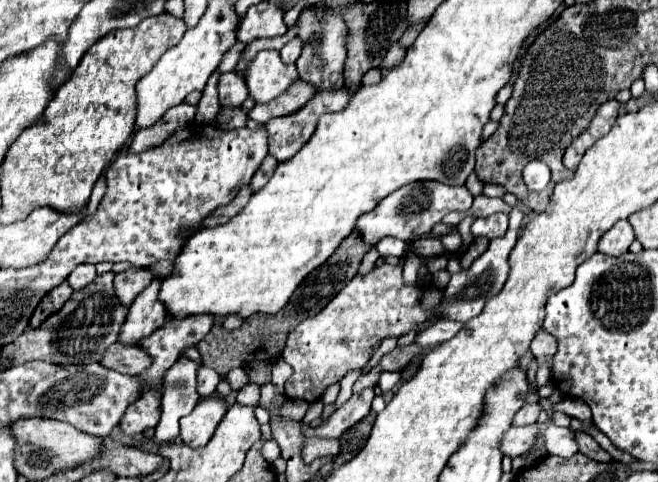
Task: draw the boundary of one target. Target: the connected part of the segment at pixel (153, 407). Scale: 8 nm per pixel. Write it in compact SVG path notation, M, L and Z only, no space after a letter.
M145 387L145 393L141 395L141 399L131 403L121 419L121 429L125 431L125 435L131 437L137 433L143 433L147 427L155 427L161 417L159 401L161 399L157 397L157 389Z

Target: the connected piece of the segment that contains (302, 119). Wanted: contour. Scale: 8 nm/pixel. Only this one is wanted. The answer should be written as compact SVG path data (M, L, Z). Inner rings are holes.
M347 89L317 93L303 109L293 115L271 119L265 127L269 133L269 153L277 161L291 159L301 145L305 145L315 133L317 121L323 113L341 111L349 103L351 95Z

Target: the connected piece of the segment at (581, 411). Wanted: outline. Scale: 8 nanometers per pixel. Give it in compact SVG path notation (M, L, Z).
M566 397L565 400L552 405L553 411L563 412L579 420L592 422L592 413L590 407L581 399Z

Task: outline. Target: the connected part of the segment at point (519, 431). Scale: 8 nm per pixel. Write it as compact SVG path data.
M527 425L527 427L511 427L503 441L501 441L501 451L509 457L519 457L525 455L537 441L541 429L537 425Z

